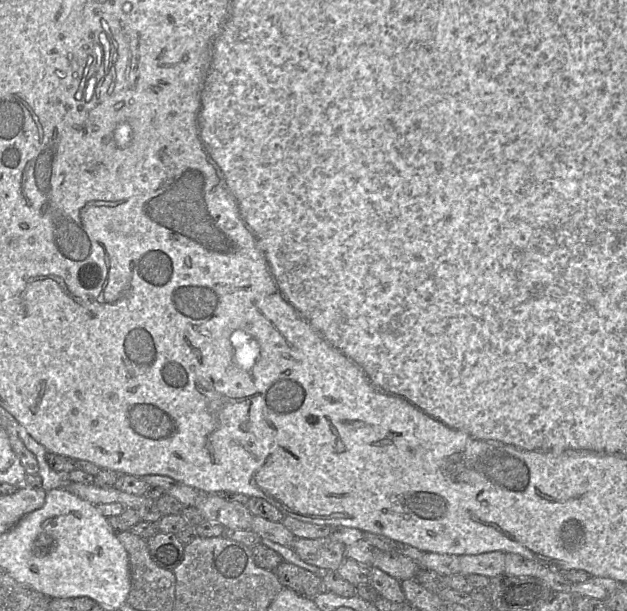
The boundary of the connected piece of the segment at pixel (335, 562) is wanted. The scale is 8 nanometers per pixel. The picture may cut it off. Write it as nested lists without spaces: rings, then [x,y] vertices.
[[[330,536],[316,539],[295,537],[291,548],[304,562],[324,571],[336,571],[346,559],[346,546]]]

